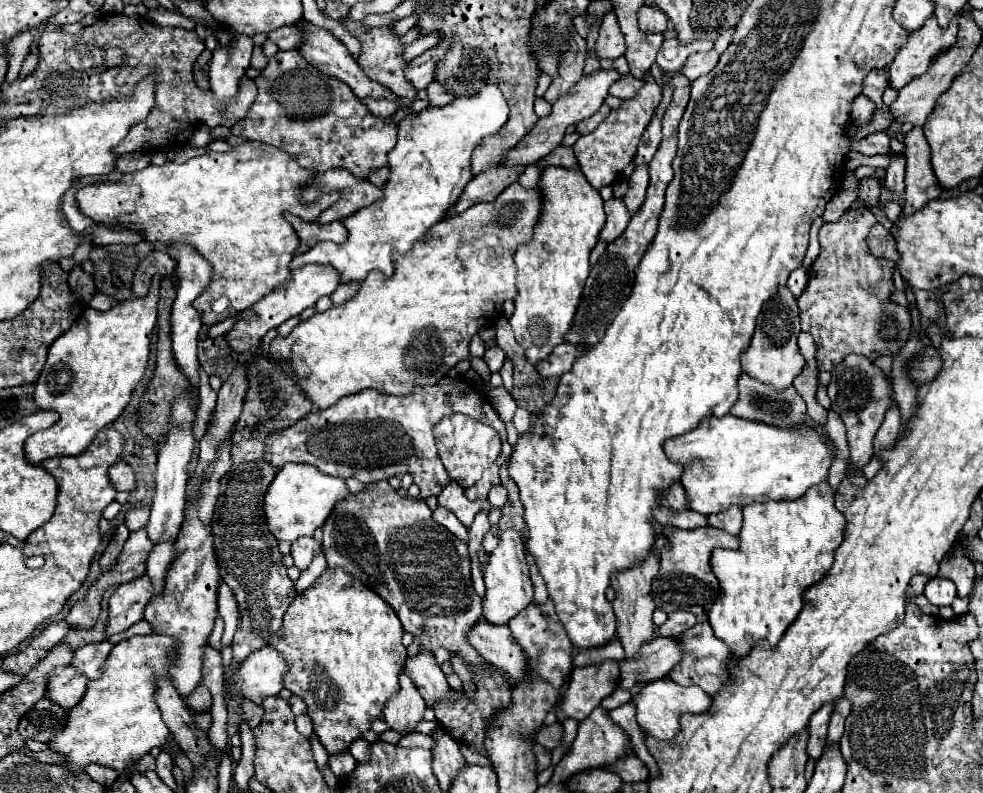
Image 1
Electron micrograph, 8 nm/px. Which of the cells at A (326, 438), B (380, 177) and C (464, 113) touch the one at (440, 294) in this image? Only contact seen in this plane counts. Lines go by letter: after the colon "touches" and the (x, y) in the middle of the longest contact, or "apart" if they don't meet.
A: touches (382, 391)
B: apart
C: touches (402, 254)

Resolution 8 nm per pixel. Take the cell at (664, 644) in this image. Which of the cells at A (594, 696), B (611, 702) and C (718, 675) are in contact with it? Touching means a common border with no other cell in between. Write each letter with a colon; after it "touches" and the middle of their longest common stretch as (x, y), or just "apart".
A: touches (619, 673)
B: touches (632, 686)
C: touches (681, 658)

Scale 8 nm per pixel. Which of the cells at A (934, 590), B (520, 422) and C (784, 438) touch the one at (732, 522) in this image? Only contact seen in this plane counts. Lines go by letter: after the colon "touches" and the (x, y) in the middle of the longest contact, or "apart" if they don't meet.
A: apart
B: apart
C: touches (726, 509)

